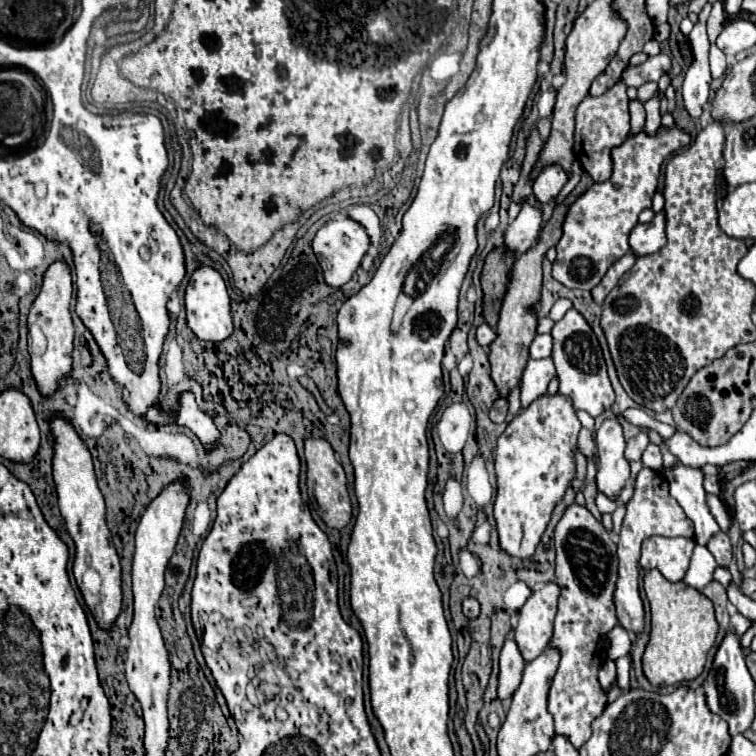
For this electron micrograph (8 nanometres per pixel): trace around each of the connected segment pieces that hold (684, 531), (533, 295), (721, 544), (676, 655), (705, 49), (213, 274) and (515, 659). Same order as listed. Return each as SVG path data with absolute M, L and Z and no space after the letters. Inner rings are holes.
M643 469L635 479L635 493L627 503L627 513L621 525L621 539L619 539L619 581L615 591L615 607L619 625L631 633L643 633L643 601L639 595L639 551L641 541L651 535L663 537L693 537L693 523L685 517L679 503L669 495L667 481L661 479L659 473L651 469Z
M583 173L581 181L577 183L577 187L569 193L567 199L555 207L553 217L545 223L541 237L537 241L535 247L531 247L529 251L525 251L523 255L519 255L515 259L513 265L513 273L511 273L511 281L509 281L509 289L507 295L503 299L503 307L501 307L501 317L499 317L499 325L497 325L497 339L491 343L489 347L489 361L491 361L491 377L501 393L501 399L493 403L491 407L491 421L493 423L503 423L505 415L507 415L507 393L521 381L521 375L525 371L527 359L529 359L529 351L527 351L527 337L529 343L535 339L537 335L537 313L535 313L535 305L541 299L541 283L543 283L543 269L541 263L545 259L545 253L549 247L555 247L561 239L561 229L563 229L563 222L568 211L571 201L575 201L579 195L583 195L589 187L593 185L591 175ZM569 199L569 200L568 200ZM571 200L571 201L570 201Z
M717 533L717 535L709 541L707 549L713 553L717 565L729 567L729 561L731 561L731 543L729 543L727 533Z
M651 569L643 583L651 603L651 639L643 655L645 677L653 687L667 687L699 677L719 631L711 599L707 599L701 591L685 585L683 581L667 581L659 569Z
M707 3L703 7L703 11L699 13L699 23L693 27L693 31L689 35L693 63L691 63L689 71L685 73L685 81L683 81L683 105L695 121L699 121L699 117L703 113L703 105L709 99L709 85L711 85L709 39L707 39L707 31L705 31L709 11L711 11L711 5Z
M199 267L191 275L191 285L185 289L185 305L187 305L187 323L191 331L201 341L221 343L233 333L233 319L231 319L231 299L227 295L227 287L223 277L213 267Z
M509 637L501 649L501 671L499 671L499 699L505 699L507 695L515 693L515 689L521 683L521 675L525 669L525 659L515 643L513 637Z

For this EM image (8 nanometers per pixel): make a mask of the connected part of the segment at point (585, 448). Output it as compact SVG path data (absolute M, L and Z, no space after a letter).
M589 429L579 431L579 449L583 455L591 457L597 463L597 445L593 439L593 431L589 431Z

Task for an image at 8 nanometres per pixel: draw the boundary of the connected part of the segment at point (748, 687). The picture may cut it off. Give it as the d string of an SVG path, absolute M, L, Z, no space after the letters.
M731 631L725 635L715 661L713 661L713 669L709 671L707 681L703 683L705 695L707 695L707 705L713 713L717 713L721 719L725 719L729 723L729 733L737 735L737 733L745 733L755 717L755 703L753 703L753 677L747 671L745 665L745 657L743 657L743 649L739 645L737 635Z

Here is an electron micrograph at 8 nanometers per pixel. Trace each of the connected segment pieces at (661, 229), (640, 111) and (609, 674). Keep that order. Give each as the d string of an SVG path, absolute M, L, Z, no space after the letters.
M665 211L657 213L655 219L651 223L639 223L629 237L629 245L631 251L635 255L649 255L649 253L657 253L665 243L667 243L667 235L665 235Z
M637 99L629 102L629 113L630 113L630 134L635 135L639 133L645 124L646 112L644 105Z
M607 659L603 665L601 665L601 669L599 669L599 683L601 683L601 687L603 687L603 693L609 693L609 689L613 687L613 683L615 683L615 663L611 661L611 659Z

